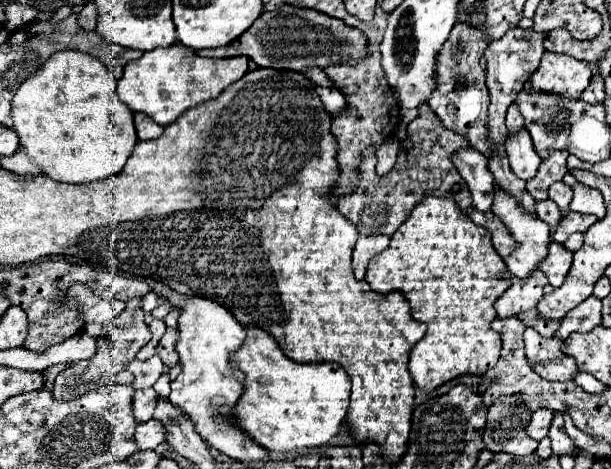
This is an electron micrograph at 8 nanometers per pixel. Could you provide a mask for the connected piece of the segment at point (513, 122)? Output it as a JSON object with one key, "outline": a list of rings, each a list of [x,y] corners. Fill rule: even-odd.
{"outline":[[[514,103],[508,107],[508,113],[506,113],[506,127],[508,127],[508,133],[510,133],[510,135],[514,135],[514,133],[518,133],[518,131],[524,129],[524,117],[520,115],[520,111],[516,109]]]}

